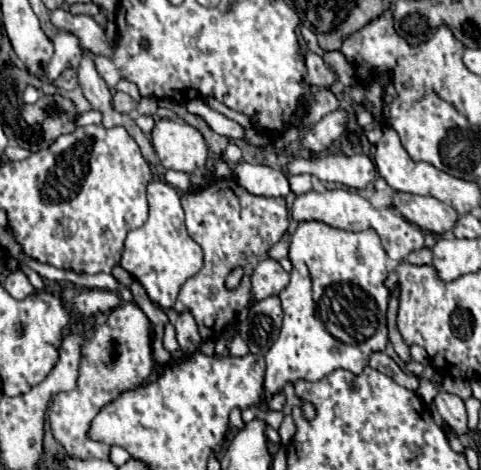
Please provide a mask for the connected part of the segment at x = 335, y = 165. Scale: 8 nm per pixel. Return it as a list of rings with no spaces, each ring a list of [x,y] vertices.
[[[325,154],[319,158],[297,158],[285,166],[287,176],[291,174],[313,174],[321,180],[341,182],[349,188],[365,188],[377,178],[375,164],[365,154]]]

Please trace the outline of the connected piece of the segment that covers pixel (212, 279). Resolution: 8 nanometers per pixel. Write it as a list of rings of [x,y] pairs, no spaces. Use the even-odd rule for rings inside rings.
[[[233,182],[233,190],[223,186],[207,186],[195,192],[185,192],[181,196],[181,206],[185,210],[185,226],[189,236],[203,248],[205,252],[205,264],[201,268],[199,274],[195,274],[191,280],[187,280],[179,292],[179,298],[175,302],[175,310],[181,312],[191,312],[199,334],[203,340],[215,340],[219,338],[235,320],[235,316],[247,308],[253,302],[253,292],[251,292],[251,274],[255,270],[255,266],[267,258],[269,248],[279,242],[279,238],[283,236],[283,232],[289,228],[289,210],[287,210],[287,202],[285,198],[267,198],[267,196],[255,196],[249,194],[243,186],[239,186],[237,182]],[[235,268],[243,268],[243,278],[241,284],[235,290],[229,290],[225,286],[225,278],[235,270]]]

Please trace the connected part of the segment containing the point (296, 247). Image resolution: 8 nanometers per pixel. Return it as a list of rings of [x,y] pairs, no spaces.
[[[317,220],[299,222],[297,230],[293,232],[289,260],[293,264],[291,282],[279,294],[285,312],[281,334],[265,354],[267,370],[263,378],[263,392],[267,398],[279,394],[287,382],[297,382],[297,380],[317,382],[329,376],[337,368],[359,374],[369,364],[369,356],[373,352],[385,350],[387,346],[385,312],[387,312],[389,290],[383,286],[383,280],[387,278],[387,266],[385,266],[385,250],[375,230],[347,232]]]

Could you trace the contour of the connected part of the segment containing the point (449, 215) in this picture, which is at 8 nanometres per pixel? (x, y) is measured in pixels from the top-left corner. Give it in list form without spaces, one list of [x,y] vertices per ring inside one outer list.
[[[395,192],[393,210],[403,218],[407,218],[409,222],[417,224],[421,230],[435,232],[435,234],[451,232],[457,220],[457,212],[449,204],[443,204],[433,196]]]

